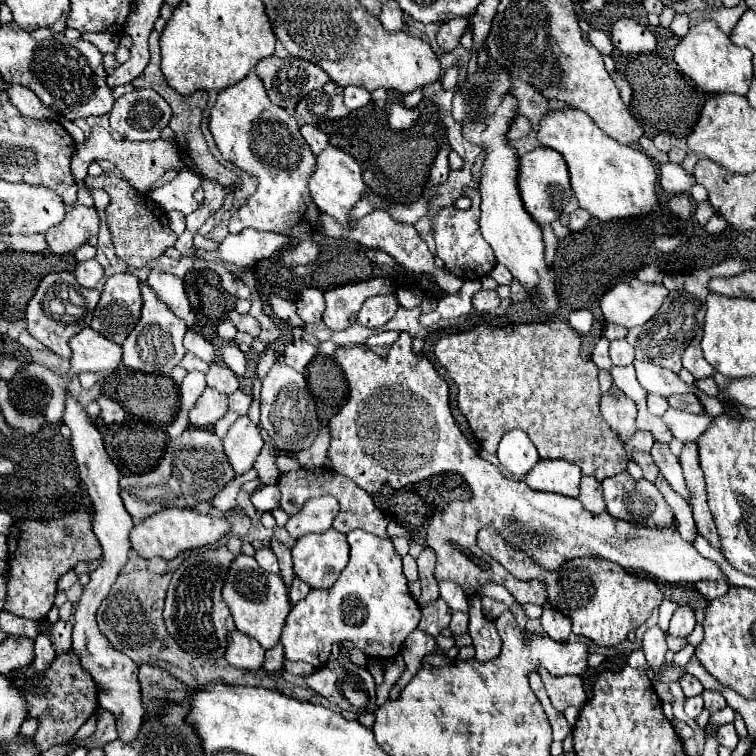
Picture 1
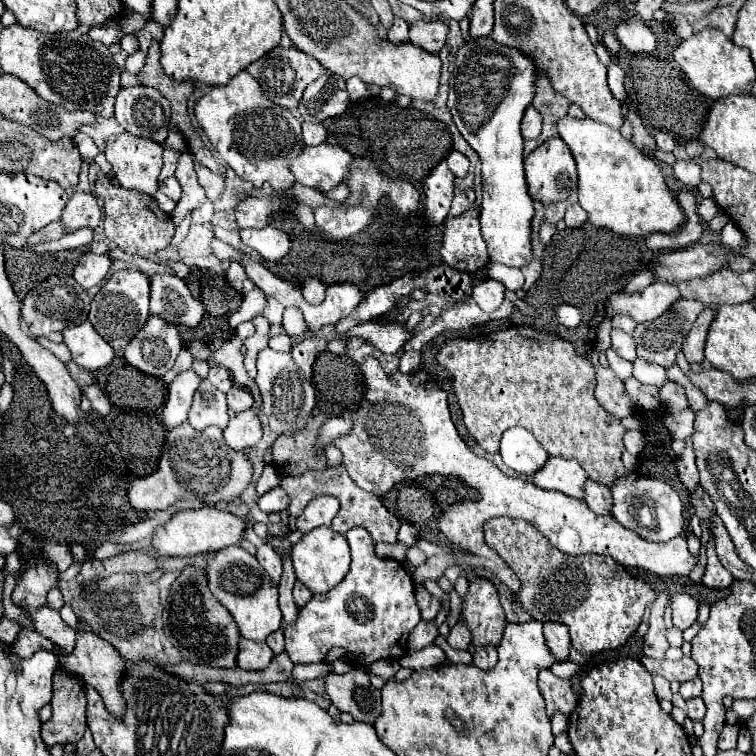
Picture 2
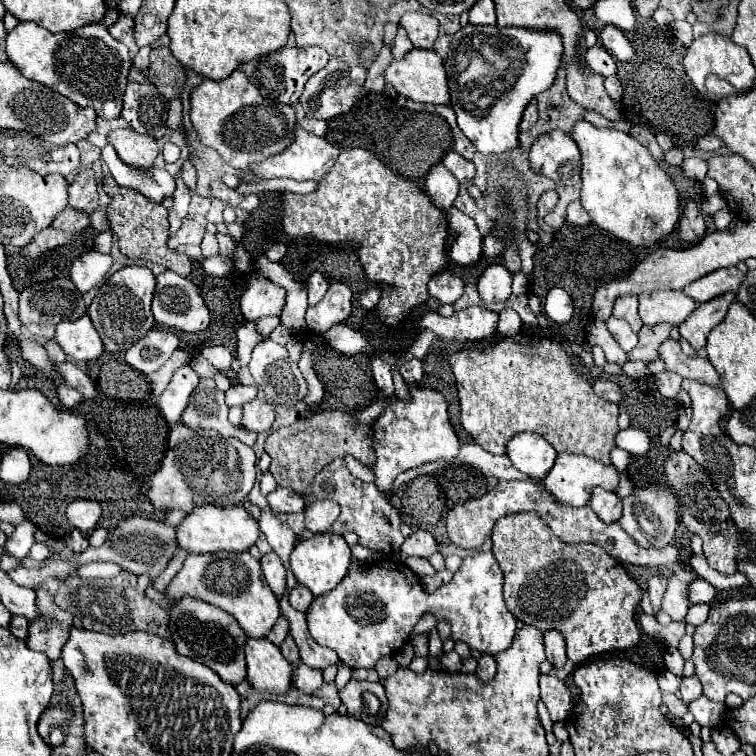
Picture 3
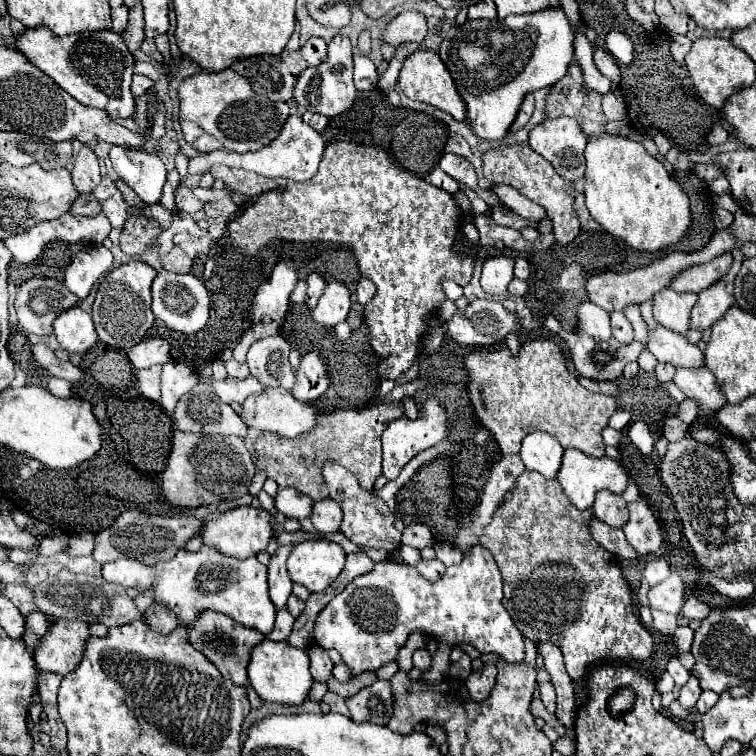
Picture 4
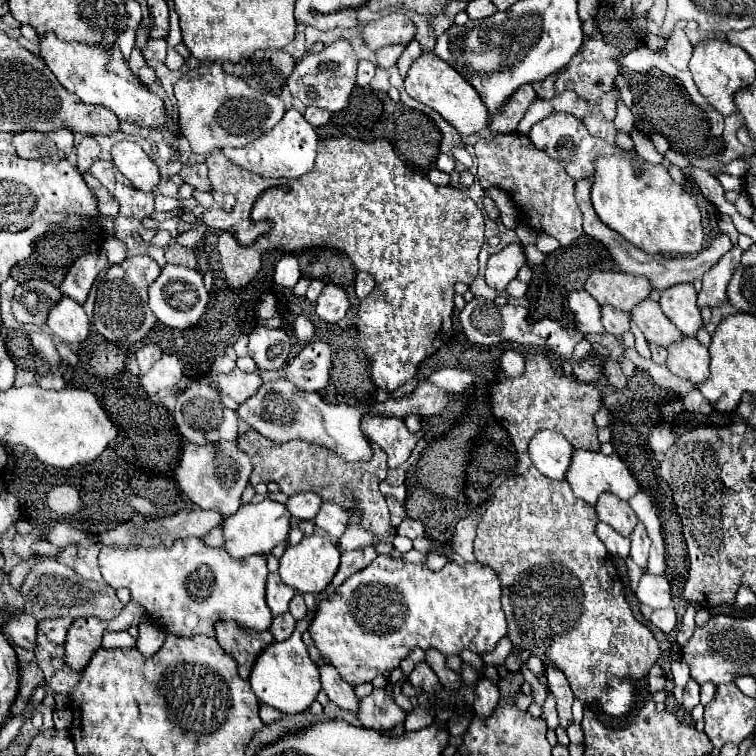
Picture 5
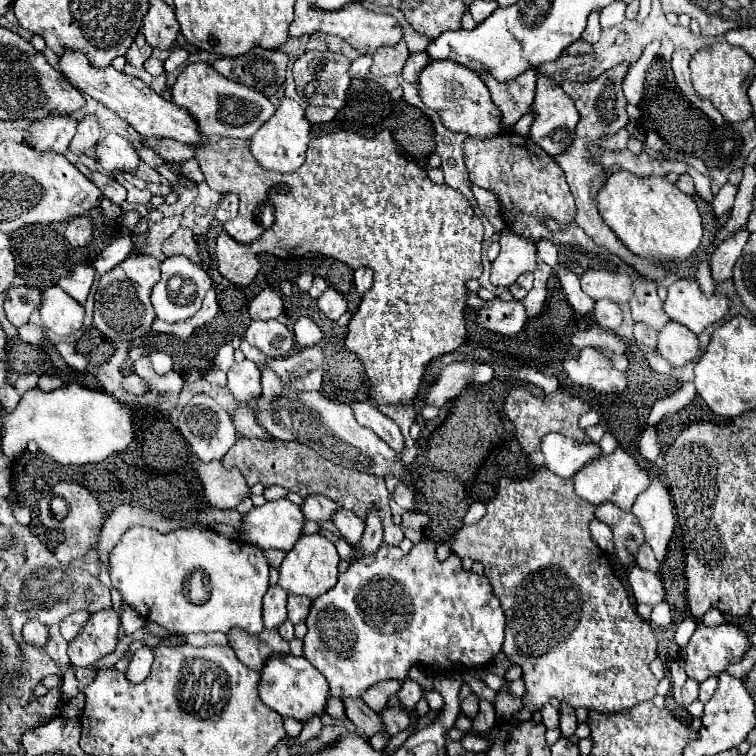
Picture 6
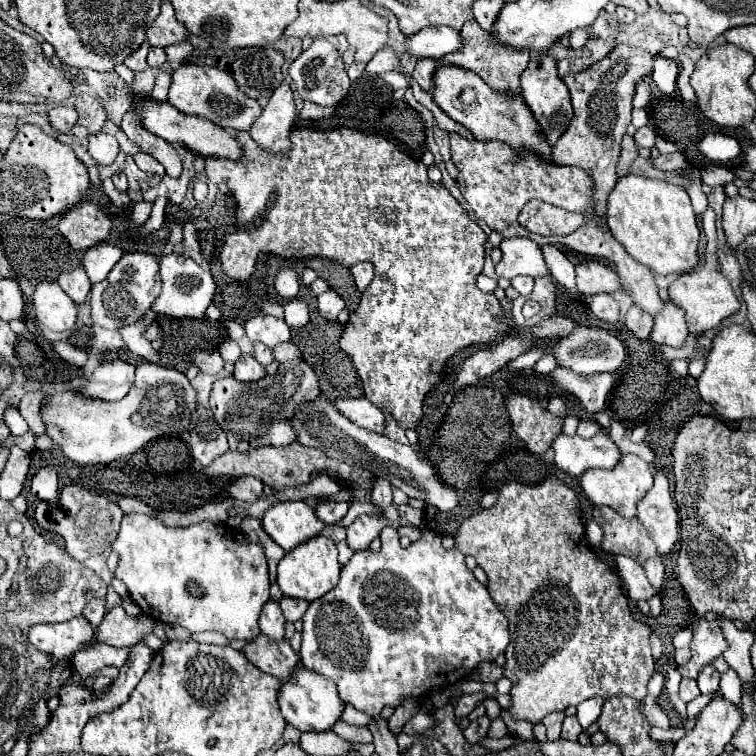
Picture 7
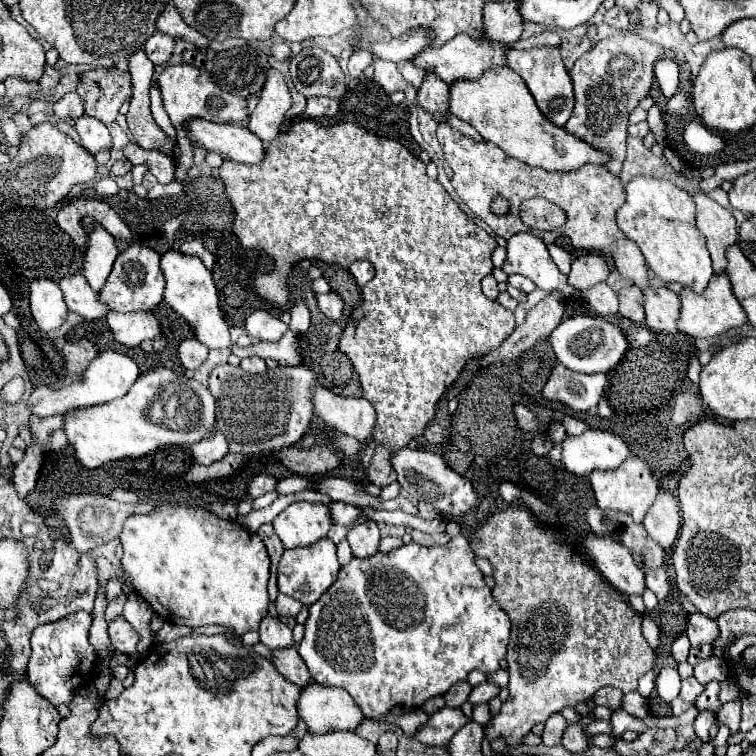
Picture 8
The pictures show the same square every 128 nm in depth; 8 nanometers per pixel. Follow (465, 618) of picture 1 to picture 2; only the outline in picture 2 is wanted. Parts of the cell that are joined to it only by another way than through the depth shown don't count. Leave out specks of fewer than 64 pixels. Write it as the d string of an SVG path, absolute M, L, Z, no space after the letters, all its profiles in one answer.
M458 622L452 630L450 630L450 634L448 634L448 644L452 646L452 648L458 648L458 650L466 650L468 648L468 644L470 644L470 630L469 628L462 622Z

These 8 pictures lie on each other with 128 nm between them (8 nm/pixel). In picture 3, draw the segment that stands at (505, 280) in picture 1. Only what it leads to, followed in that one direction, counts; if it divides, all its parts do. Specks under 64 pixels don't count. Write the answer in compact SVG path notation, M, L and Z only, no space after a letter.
M514 272L512 278L514 278L514 282L512 282L512 294L516 294L516 296L526 294L526 284L528 284L526 276L522 272Z

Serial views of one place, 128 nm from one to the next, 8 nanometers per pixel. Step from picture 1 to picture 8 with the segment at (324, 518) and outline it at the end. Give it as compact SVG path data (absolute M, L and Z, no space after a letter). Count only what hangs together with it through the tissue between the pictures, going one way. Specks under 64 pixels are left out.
M358 520L348 530L348 544L356 558L366 558L378 552L380 530L374 520Z

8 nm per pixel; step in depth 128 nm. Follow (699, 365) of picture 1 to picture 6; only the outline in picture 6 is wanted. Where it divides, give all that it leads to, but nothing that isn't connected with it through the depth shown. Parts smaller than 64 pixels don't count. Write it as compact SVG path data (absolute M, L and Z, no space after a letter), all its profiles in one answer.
M740 230L736 236L730 236L728 240L724 240L720 244L720 248L712 254L710 258L710 272L712 272L712 278L714 278L714 284L722 284L726 280L732 278L732 268L748 240L748 232L746 230Z

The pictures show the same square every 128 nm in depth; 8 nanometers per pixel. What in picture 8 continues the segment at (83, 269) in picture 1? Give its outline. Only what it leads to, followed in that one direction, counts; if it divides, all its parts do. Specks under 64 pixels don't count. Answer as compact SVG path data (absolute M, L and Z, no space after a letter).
M82 274L64 276L60 280L60 288L64 292L64 302L68 310L84 316L86 320L96 320L106 316L104 304L98 302L98 294L90 288Z

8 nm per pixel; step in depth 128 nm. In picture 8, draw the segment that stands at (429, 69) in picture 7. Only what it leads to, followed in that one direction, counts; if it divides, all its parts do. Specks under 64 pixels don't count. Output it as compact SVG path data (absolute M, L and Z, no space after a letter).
M428 72L420 90L418 90L416 100L430 114L434 114L438 122L444 122L444 118L448 114L448 84L440 76Z

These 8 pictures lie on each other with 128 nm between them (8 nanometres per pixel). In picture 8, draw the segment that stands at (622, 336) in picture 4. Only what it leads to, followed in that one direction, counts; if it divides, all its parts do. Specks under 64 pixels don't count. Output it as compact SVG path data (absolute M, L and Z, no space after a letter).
M606 282L596 284L596 288L584 290L582 298L590 304L590 308L598 316L614 316L614 314L618 314L618 296L610 290L610 286Z

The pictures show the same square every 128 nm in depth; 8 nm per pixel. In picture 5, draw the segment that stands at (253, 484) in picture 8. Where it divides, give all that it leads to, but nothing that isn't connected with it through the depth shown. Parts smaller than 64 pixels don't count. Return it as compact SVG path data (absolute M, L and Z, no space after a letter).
M184 442L180 462L174 470L174 484L176 488L202 510L216 510L224 516L234 514L242 504L242 492L248 486L252 474L250 458L244 450L238 448L238 442L216 442L216 444L192 444Z

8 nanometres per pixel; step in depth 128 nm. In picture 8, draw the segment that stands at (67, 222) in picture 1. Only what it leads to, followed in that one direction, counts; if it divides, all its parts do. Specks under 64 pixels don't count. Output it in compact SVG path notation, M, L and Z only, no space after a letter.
M120 68L88 70L82 74L78 94L84 100L84 114L104 124L114 122L122 102L132 94L130 74Z

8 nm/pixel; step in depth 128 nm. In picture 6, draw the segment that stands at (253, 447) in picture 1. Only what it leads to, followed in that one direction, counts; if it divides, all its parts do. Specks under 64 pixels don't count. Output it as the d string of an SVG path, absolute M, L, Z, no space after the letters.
M268 368L262 372L262 394L258 398L254 418L272 438L306 444L320 452L320 456L324 456L326 460L332 460L338 466L352 468L358 472L368 472L384 478L402 474L402 480L412 488L410 472L404 470L400 458L394 456L394 450L390 450L390 446L382 442L374 432L362 428L356 422L354 412L348 404L332 402L320 392L292 392Z

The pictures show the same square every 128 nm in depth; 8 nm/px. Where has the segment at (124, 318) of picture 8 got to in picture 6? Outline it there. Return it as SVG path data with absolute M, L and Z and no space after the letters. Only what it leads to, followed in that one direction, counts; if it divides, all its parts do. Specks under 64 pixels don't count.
M152 352L150 360L152 360L156 374L160 374L160 376L166 376L172 370L172 356L168 356L164 352Z

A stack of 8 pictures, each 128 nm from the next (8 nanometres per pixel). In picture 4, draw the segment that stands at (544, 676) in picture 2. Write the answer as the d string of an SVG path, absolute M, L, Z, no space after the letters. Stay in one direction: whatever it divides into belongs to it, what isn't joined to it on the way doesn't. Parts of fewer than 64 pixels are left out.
M542 682L540 684L540 698L542 698L546 710L550 714L554 714L556 712L556 690L554 690L552 682Z

